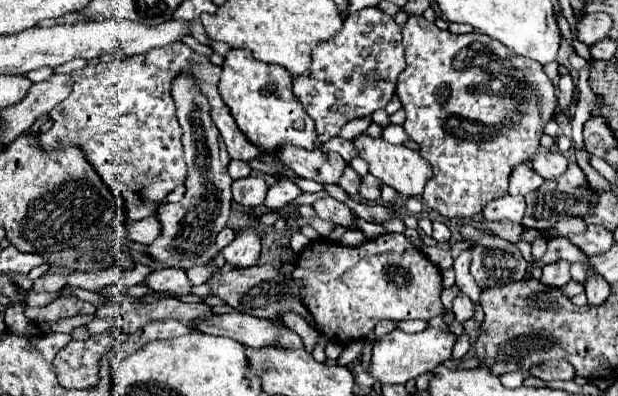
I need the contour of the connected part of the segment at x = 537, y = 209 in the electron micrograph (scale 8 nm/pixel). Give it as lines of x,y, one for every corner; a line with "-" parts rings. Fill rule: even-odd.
571,162
569,170
565,170
565,174
561,174
561,178
545,180
541,184
541,188
525,194
527,210
525,210
523,226
543,230
543,228
551,228
553,222
557,222
561,216
585,216
587,210
591,208
591,204
595,202
595,196
591,196
587,192
587,182
585,180
587,178
585,178
583,170
575,162

